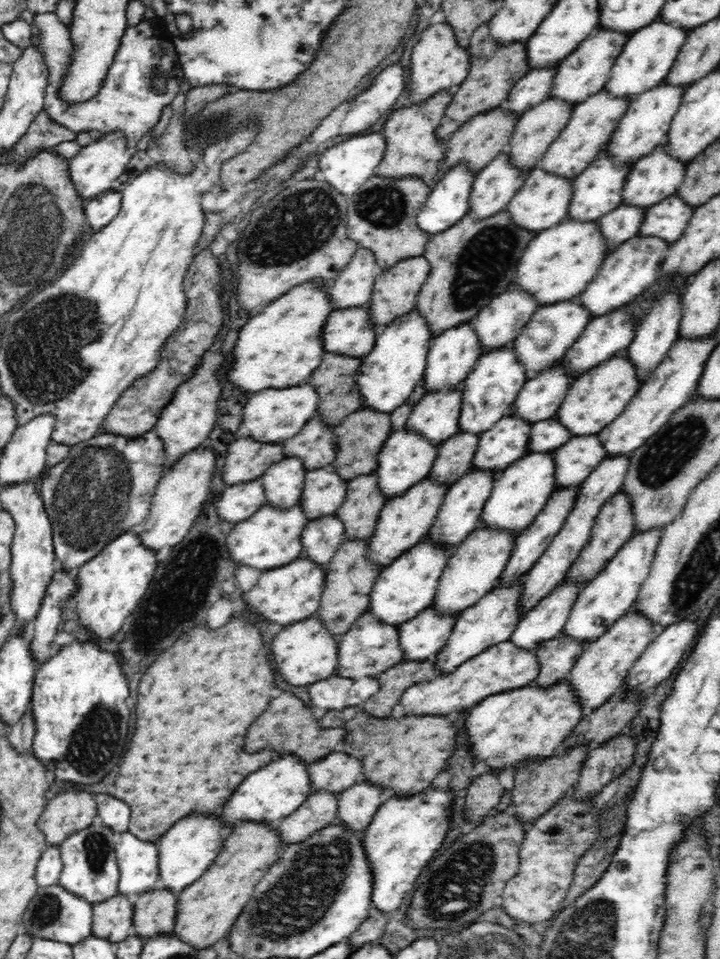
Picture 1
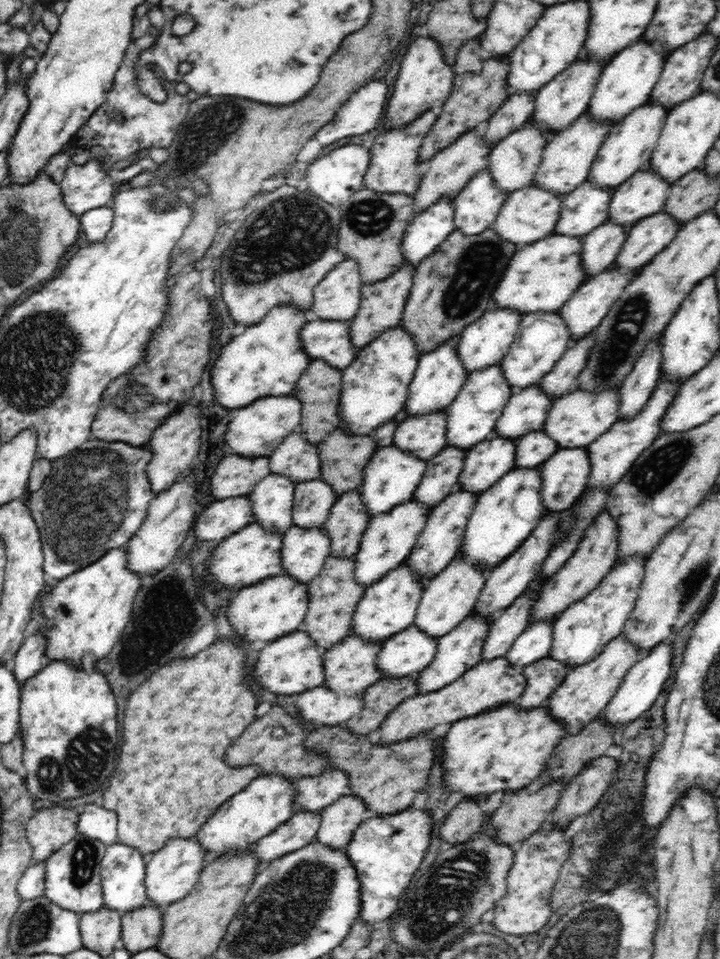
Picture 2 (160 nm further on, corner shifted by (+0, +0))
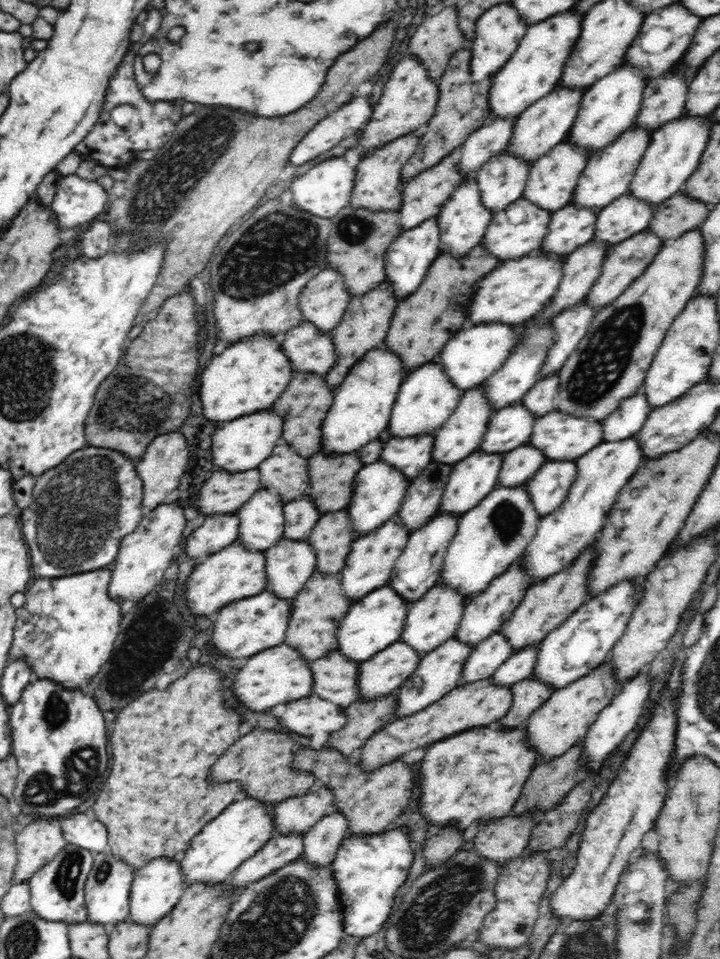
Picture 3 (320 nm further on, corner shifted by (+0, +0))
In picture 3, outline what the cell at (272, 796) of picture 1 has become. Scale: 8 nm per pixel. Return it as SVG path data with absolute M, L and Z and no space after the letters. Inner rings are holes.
M258 798L239 799L226 806L222 814L202 827L190 842L190 847L180 858L185 883L224 882L234 870L248 858L256 855L273 837L273 818L276 817L276 804L262 802Z

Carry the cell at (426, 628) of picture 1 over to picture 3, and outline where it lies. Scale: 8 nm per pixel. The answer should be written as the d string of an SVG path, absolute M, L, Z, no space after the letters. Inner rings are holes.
M398 640L370 660L361 662L357 676L358 699L374 700L396 692L420 665L421 656L410 644Z

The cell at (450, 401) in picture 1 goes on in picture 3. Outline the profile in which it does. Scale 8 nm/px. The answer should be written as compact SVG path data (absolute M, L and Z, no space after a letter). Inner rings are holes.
M432 431L418 436L394 436L384 442L379 458L396 466L411 481L430 464L435 435Z

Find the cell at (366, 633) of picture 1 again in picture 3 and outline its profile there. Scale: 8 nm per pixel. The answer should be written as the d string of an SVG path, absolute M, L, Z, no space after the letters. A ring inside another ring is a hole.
M340 650L328 652L310 664L313 674L312 694L325 698L338 708L358 700L357 676L360 662L348 660Z

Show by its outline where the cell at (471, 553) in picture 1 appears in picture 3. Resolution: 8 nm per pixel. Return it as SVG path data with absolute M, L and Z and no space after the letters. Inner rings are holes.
M439 582L423 594L418 601L409 604L408 616L402 629L402 643L410 644L414 651L421 655L436 650L455 637L459 622L462 620L465 606L469 603L466 594L452 588L449 584Z

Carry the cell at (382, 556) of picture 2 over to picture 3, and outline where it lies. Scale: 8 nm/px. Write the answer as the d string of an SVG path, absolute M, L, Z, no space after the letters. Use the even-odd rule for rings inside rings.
M395 517L384 522L370 534L355 538L347 554L344 568L339 573L342 580L342 591L345 592L346 599L358 601L368 593L378 590L379 587L387 586L398 557L405 549L410 535L411 532L405 527L405 523Z

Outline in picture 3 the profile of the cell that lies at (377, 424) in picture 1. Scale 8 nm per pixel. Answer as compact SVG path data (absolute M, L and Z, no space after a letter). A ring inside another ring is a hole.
M320 450L307 458L309 474L308 497L313 500L316 508L322 515L328 512L336 512L347 508L353 493L353 484L358 471L364 466L361 463L359 451L350 454L329 454L328 451Z

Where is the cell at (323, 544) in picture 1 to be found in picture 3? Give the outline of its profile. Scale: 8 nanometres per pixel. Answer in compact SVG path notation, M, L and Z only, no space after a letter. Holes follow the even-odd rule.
M280 538L274 546L265 551L265 568L269 580L266 590L274 592L280 599L293 600L306 586L316 567L315 550L310 542Z

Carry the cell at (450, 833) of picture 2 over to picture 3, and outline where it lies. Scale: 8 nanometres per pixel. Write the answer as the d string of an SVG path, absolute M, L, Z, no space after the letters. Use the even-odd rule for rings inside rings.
M444 826L436 835L425 840L423 850L426 870L432 869L438 864L444 864L446 860L450 860L452 856L464 848L464 843L462 843L463 832L464 830L457 830L453 826Z

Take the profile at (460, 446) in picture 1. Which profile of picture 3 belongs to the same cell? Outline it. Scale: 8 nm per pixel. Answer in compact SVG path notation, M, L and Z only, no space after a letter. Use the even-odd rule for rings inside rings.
M431 461L409 484L396 517L412 533L428 524L437 514L454 464Z

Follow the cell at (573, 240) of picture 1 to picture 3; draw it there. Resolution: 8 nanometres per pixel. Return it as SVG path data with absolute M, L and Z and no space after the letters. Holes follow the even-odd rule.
M539 251L520 260L510 260L498 266L494 274L482 277L482 282L476 286L472 301L468 304L468 324L476 325L484 322L506 322L512 325L522 325L530 322L532 317L541 313L548 306L561 284L564 256L550 255Z

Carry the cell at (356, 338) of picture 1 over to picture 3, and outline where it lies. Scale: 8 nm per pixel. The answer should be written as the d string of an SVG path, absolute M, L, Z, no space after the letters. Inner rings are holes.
M302 321L298 326L289 329L283 336L281 346L289 358L294 374L312 373L325 376L337 364L337 351L334 348L332 331L319 330L314 323Z

